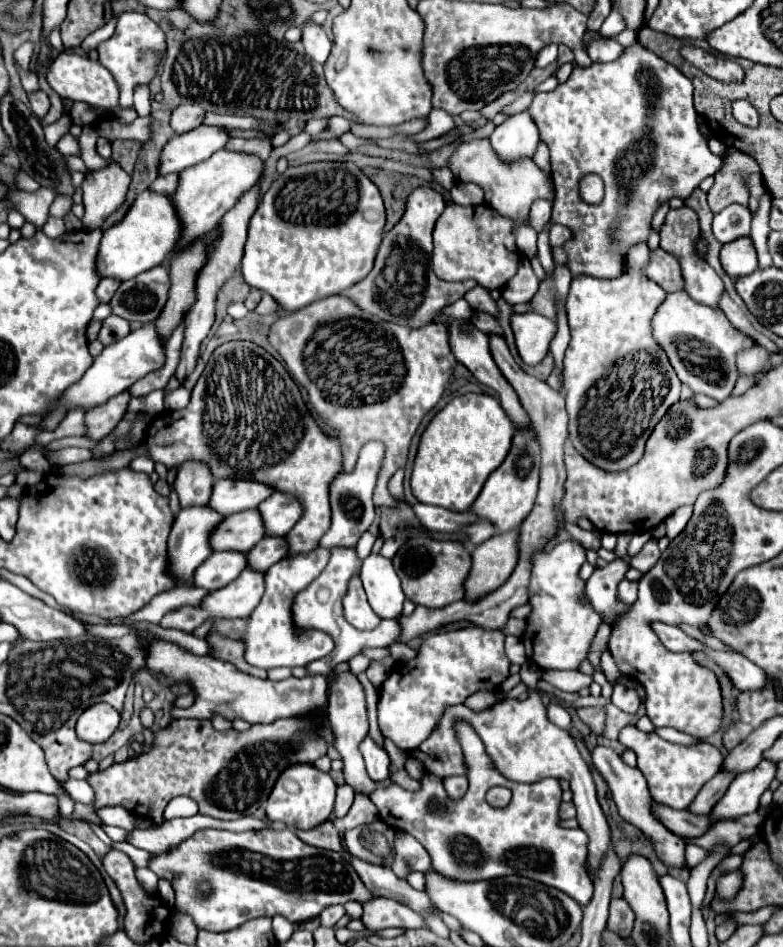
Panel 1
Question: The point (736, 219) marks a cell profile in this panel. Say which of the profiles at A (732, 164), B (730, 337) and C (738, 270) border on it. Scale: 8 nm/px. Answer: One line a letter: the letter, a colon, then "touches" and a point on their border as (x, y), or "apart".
A: touches (730, 205)
B: apart
C: touches (736, 239)

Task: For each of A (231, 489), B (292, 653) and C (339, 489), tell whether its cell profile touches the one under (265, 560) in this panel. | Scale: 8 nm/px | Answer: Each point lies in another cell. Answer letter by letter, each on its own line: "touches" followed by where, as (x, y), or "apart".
A: apart
B: touches (275, 563)
C: apart

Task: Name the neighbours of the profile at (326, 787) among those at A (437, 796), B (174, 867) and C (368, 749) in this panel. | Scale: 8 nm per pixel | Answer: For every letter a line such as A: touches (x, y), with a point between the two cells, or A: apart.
A: apart
B: touches (287, 826)
C: apart

